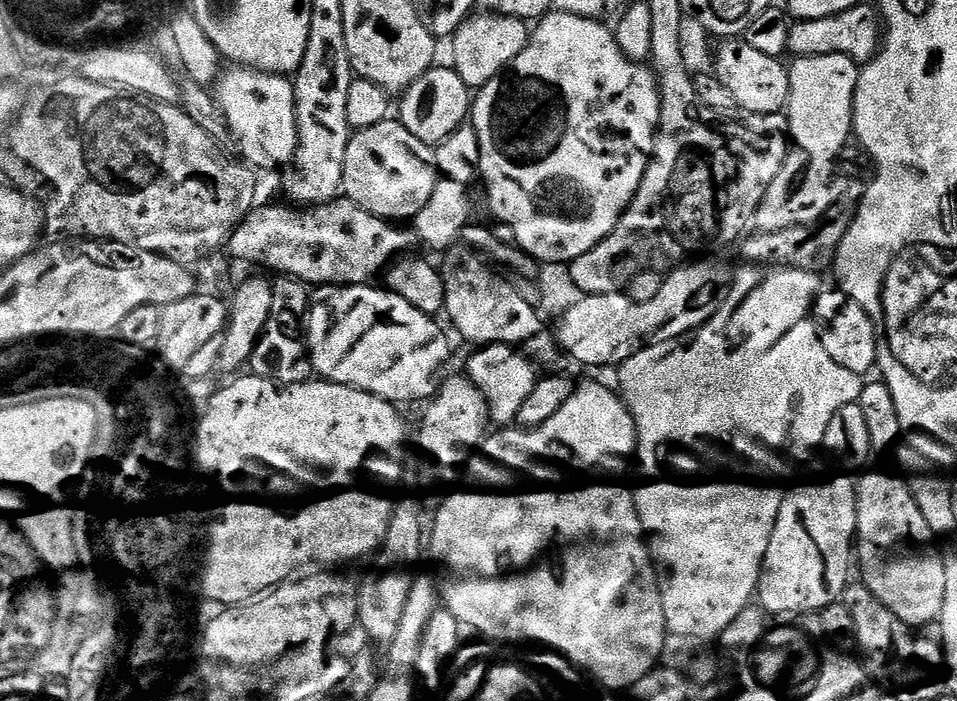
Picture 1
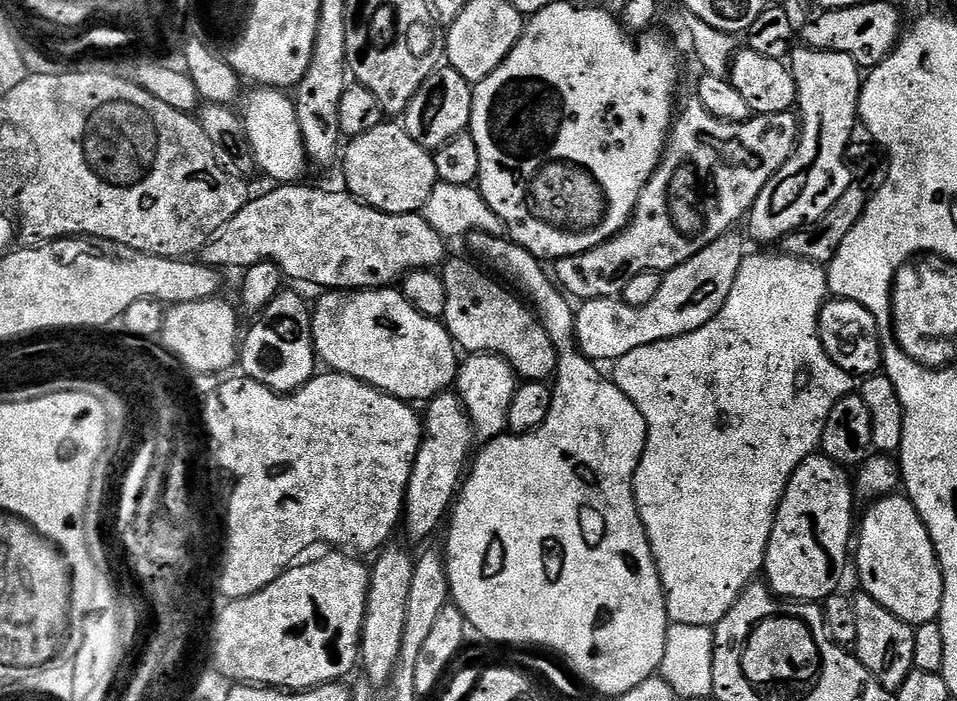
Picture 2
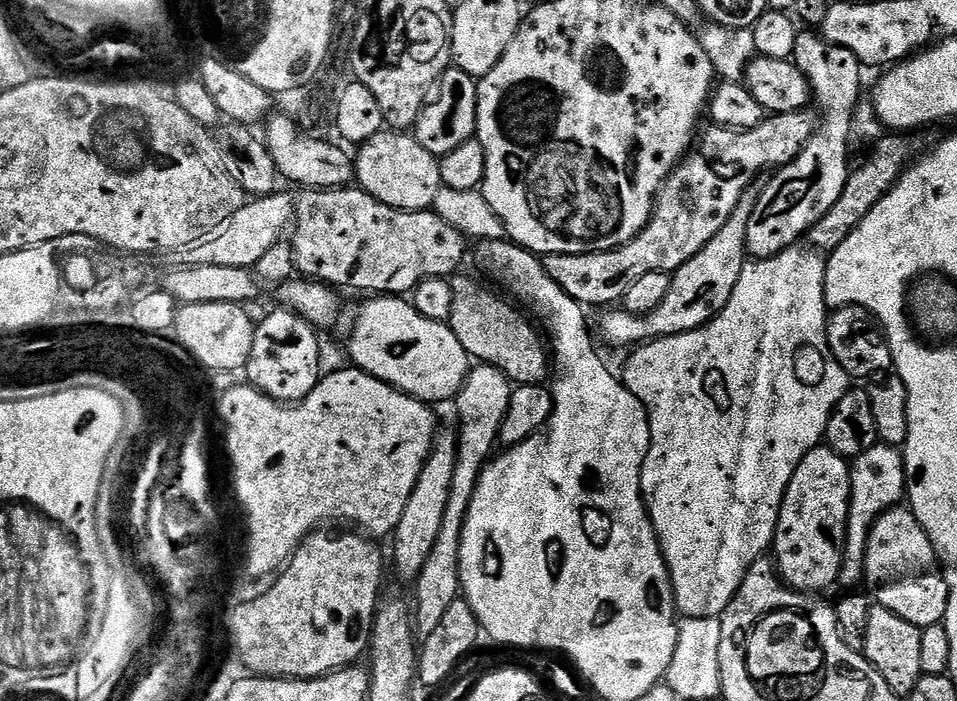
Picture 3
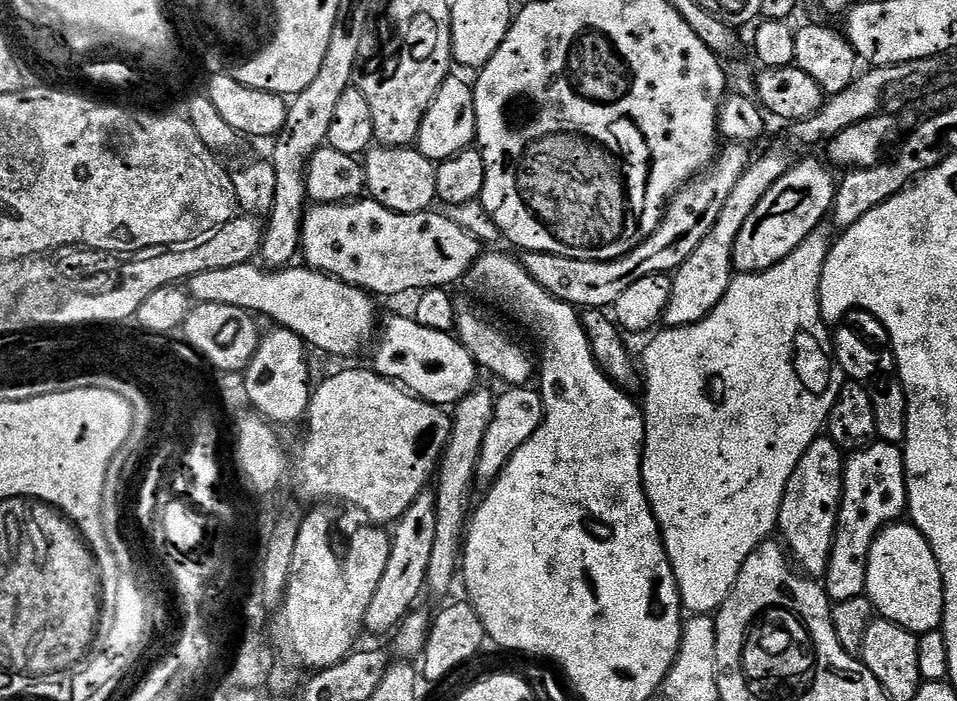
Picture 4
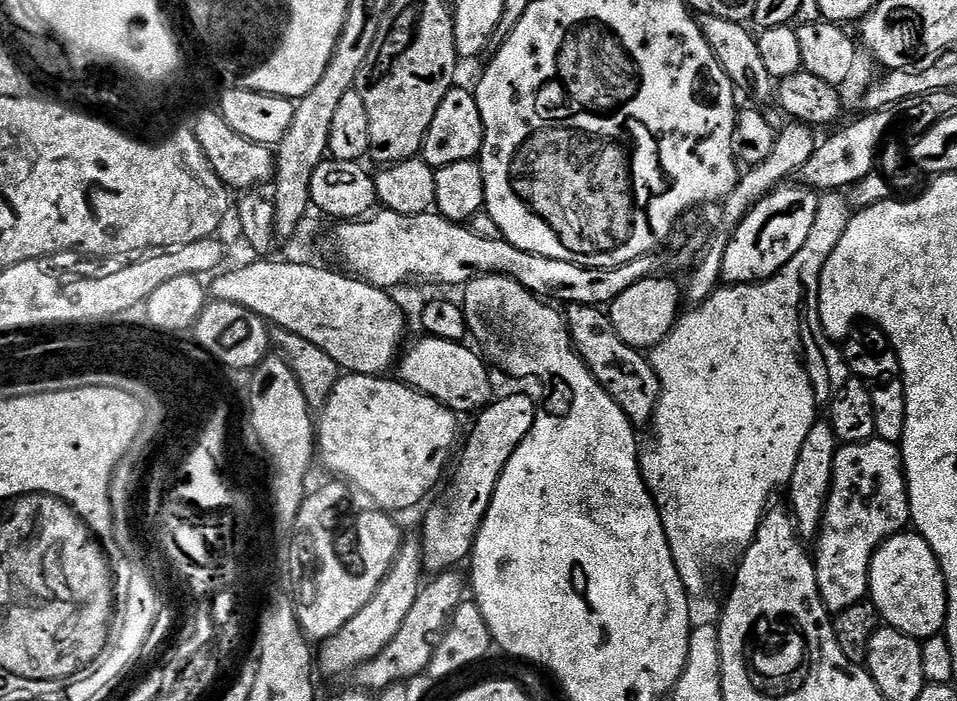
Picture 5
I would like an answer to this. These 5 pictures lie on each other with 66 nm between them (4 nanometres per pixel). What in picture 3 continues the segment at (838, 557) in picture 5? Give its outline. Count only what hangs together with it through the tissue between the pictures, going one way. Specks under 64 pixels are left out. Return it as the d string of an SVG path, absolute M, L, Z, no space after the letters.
M877 443L870 450L866 450L866 454L857 456L855 460L851 461L850 467L852 469L852 497L850 498L850 510L848 511L848 529L846 530L846 538L844 539L844 557L842 558L842 564L840 566L840 578L838 581L839 587L844 587L844 590L856 590L860 583L865 583L866 577L864 574L864 563L866 562L866 550L868 549L868 539L872 533L872 527L875 526L876 520L882 514L889 512L891 508L897 507L905 499L906 489L904 486L904 458L899 447L891 444Z

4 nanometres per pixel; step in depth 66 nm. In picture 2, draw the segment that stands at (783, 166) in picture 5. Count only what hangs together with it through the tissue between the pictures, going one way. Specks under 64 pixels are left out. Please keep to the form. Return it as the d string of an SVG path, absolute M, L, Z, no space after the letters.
M736 230L728 232L710 242L706 250L694 254L694 258L663 273L658 294L654 294L646 306L630 306L622 298L583 301L576 312L579 351L593 362L615 362L630 354L630 350L678 338L706 326L706 322L710 322L718 310L722 310L726 298L730 298L730 290L734 290L734 278L738 278L738 266L742 266L744 261L745 237L740 237L738 233Z

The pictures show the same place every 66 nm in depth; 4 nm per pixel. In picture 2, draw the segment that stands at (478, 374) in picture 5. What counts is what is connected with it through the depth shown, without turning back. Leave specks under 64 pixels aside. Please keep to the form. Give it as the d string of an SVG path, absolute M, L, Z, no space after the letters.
M395 287L371 290L328 290L311 309L312 336L315 353L321 361L328 363L333 372L358 378L364 384L397 396L405 402L427 402L433 396L447 392L455 385L458 371L458 348L453 338L439 319L423 316L407 300L403 291Z

